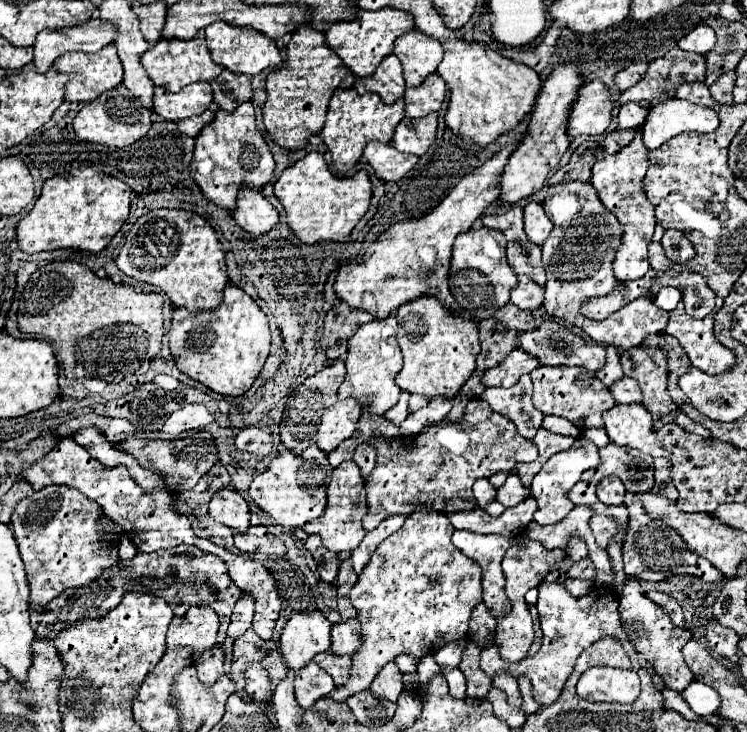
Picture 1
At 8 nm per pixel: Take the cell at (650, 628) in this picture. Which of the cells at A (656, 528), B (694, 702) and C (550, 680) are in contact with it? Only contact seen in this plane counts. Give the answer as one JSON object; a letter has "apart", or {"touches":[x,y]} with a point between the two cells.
{"A":{"touches":[636,578]},"B":{"touches":[686,686]},"C":{"touches":[620,612]}}

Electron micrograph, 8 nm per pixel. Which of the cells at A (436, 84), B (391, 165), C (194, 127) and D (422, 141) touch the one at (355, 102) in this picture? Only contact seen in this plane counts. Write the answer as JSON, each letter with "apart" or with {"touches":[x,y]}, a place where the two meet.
{"A":{"touches":[404,106]},"B":{"touches":[370,141]},"C":"apart","D":{"touches":[394,129]}}

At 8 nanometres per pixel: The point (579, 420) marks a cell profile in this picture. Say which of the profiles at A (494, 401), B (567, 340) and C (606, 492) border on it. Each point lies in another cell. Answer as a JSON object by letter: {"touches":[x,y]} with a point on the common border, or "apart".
{"A":{"touches":[532,397]},"B":{"touches":[568,365]},"C":"apart"}

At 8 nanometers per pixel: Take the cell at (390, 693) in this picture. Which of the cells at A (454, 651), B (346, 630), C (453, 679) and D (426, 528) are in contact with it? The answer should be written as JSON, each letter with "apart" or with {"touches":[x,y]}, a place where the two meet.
{"A":"apart","B":"apart","C":"apart","D":{"touches":[379,671]}}

